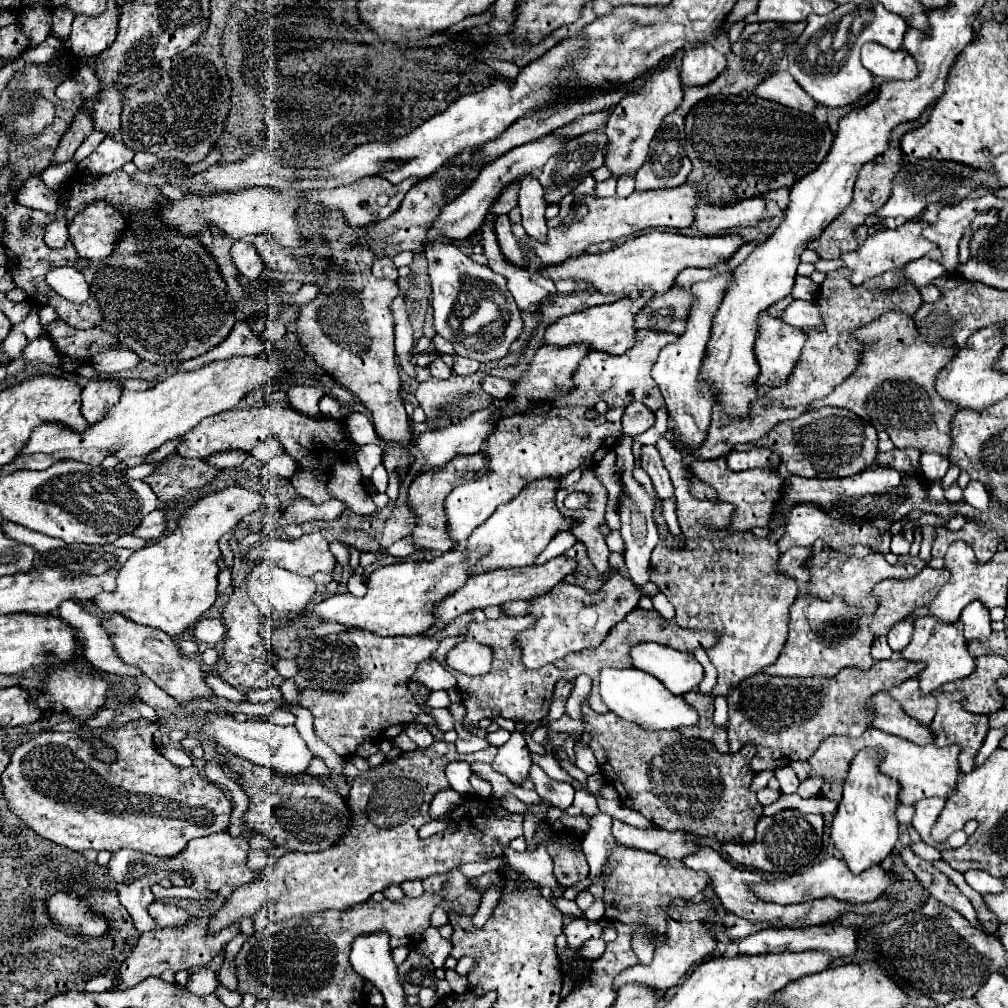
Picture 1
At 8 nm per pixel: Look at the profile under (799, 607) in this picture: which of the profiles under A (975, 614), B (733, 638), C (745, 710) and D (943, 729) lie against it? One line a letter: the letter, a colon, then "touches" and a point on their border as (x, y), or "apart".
A: apart
B: touches (788, 629)
C: touches (844, 668)
D: apart

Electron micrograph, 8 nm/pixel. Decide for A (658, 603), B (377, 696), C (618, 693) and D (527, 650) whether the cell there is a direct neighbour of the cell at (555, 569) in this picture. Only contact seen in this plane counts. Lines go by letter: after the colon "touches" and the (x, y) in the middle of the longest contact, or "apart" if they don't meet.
A: apart
B: touches (448, 624)
C: apart
D: touches (546, 592)

